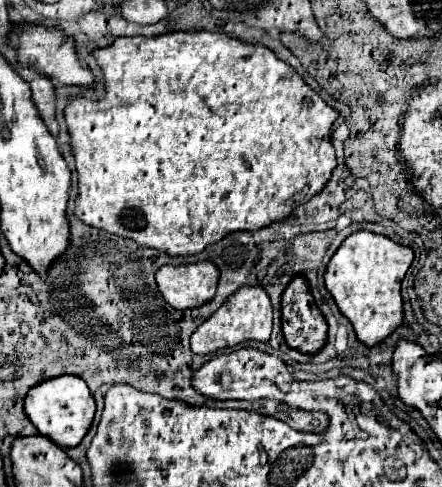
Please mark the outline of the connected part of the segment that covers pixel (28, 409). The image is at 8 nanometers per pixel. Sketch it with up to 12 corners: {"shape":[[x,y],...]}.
{"shape":[[76,375],[28,389],[24,413],[40,435],[76,447],[96,403]]}

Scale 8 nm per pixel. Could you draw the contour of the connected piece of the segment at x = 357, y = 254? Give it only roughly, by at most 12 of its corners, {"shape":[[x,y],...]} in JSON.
{"shape":[[370,231],[332,255],[326,289],[374,347],[404,323],[414,253]]}

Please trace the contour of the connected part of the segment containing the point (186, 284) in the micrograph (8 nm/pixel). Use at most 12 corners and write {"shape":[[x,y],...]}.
{"shape":[[210,261],[162,265],[156,283],[168,305],[192,309],[216,293]]}

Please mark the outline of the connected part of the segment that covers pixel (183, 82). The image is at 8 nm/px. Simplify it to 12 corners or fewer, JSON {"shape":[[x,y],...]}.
{"shape":[[118,37],[64,109],[74,215],[172,257],[336,167],[264,45]]}

